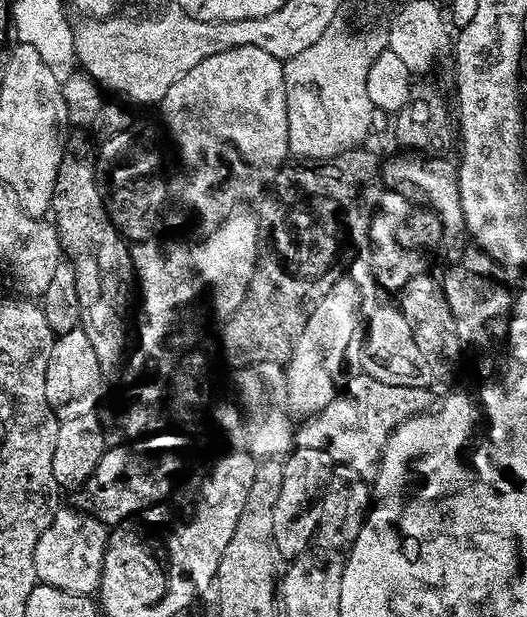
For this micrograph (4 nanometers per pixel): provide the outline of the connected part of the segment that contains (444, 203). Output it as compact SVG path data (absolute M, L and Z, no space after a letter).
M400 152L395 158L381 163L382 185L386 190L395 190L408 200L433 210L442 221L443 231L462 234L465 227L464 212L461 210L460 188L458 187L458 167L446 158L415 156L410 152Z

